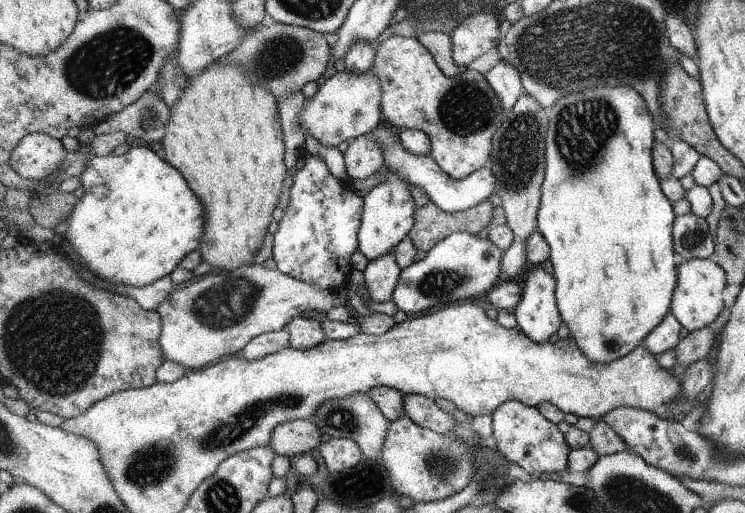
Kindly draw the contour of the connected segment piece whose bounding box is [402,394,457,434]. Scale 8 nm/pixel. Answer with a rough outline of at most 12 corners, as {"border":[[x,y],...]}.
{"border":[[404,394],[404,414],[442,434],[457,422],[434,398]]}

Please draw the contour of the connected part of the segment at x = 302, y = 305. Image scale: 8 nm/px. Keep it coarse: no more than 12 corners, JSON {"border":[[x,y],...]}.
{"border":[[261,264],[159,308],[166,358],[198,371],[306,310],[349,305]]}

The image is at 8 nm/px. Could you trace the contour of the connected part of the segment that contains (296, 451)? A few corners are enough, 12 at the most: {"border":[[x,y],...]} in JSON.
{"border":[[312,419],[276,426],[270,444],[295,460],[325,439]]}

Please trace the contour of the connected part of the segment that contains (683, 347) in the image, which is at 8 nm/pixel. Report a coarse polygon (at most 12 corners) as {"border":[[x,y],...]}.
{"border":[[710,326],[688,333],[675,346],[676,362],[706,358],[716,334]]}

